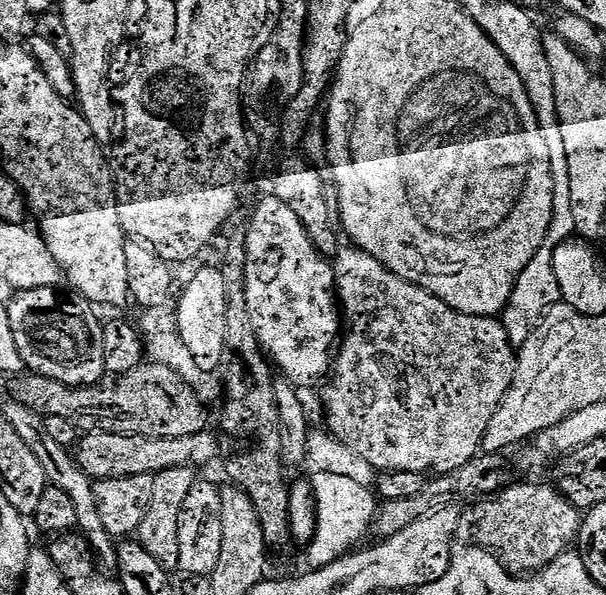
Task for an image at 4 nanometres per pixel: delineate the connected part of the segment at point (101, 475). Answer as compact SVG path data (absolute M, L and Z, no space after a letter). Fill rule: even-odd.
M206 430L199 434L187 434L183 438L147 438L131 434L110 432L87 432L75 445L75 459L89 479L110 480L131 476L156 476L172 468L200 469L200 464L209 464L217 456L217 440Z

